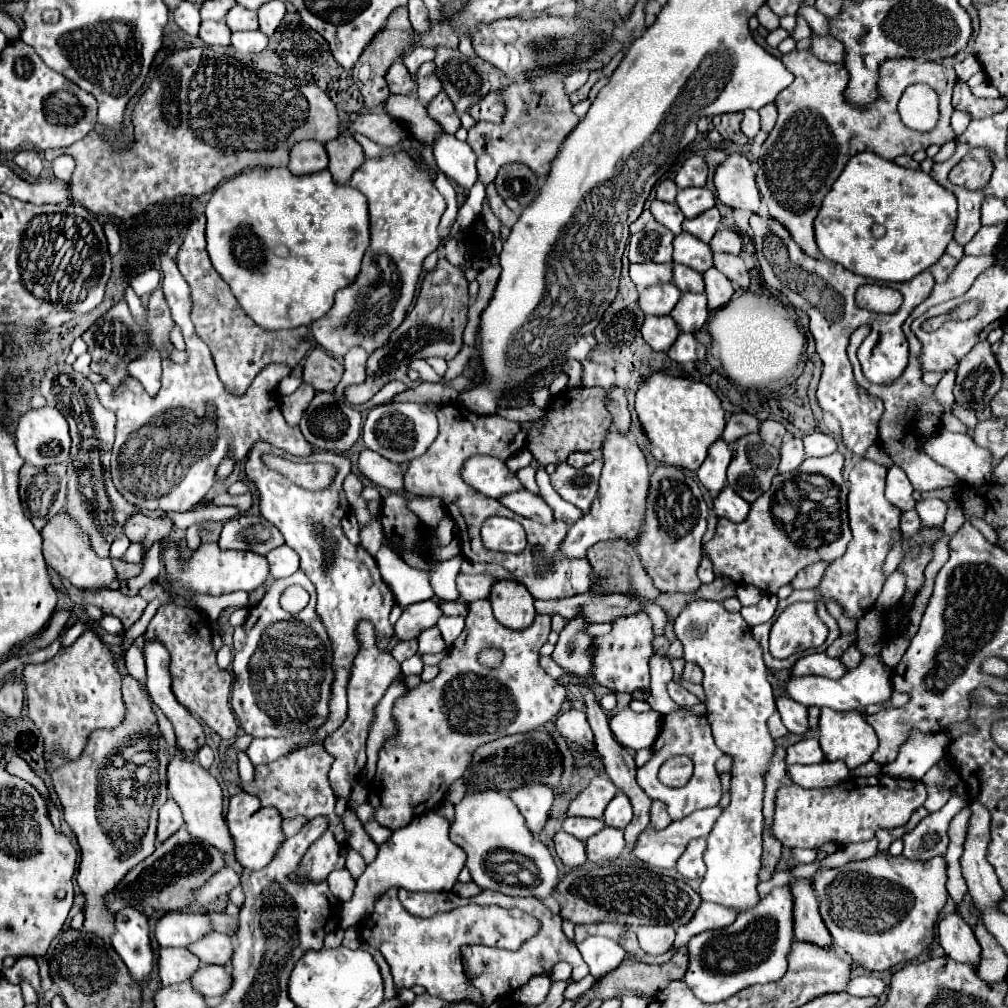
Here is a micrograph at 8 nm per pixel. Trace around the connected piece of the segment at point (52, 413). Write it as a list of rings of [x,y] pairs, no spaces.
[[[52,405],[26,411],[20,417],[18,427],[16,427],[16,449],[26,463],[36,465],[36,467],[66,463],[68,453],[70,453],[70,435],[68,435],[68,423],[64,415]]]

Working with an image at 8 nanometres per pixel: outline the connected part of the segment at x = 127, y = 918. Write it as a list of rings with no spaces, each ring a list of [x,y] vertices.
[[[132,907],[122,909],[118,913],[114,913],[114,935],[112,935],[112,945],[116,949],[116,953],[122,957],[122,961],[126,963],[130,975],[140,983],[146,981],[152,973],[152,965],[154,965],[154,951],[150,945],[150,919],[148,915],[144,915],[142,911],[136,911]]]

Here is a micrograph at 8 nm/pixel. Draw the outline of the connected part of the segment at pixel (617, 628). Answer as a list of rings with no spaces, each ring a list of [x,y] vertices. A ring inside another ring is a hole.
[[[638,611],[634,615],[622,615],[610,621],[612,631],[600,637],[594,637],[594,651],[592,651],[592,667],[590,667],[590,677],[604,687],[632,693],[640,687],[650,687],[650,667],[648,661],[654,655],[652,639],[654,627],[650,617],[644,611]]]

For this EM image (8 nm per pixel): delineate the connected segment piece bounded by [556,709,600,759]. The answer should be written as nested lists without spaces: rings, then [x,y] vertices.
[[[566,711],[558,715],[556,727],[568,741],[578,743],[586,753],[590,753],[594,759],[600,759],[598,751],[594,751],[594,735],[590,731],[590,725],[586,723],[586,715],[582,711]]]

